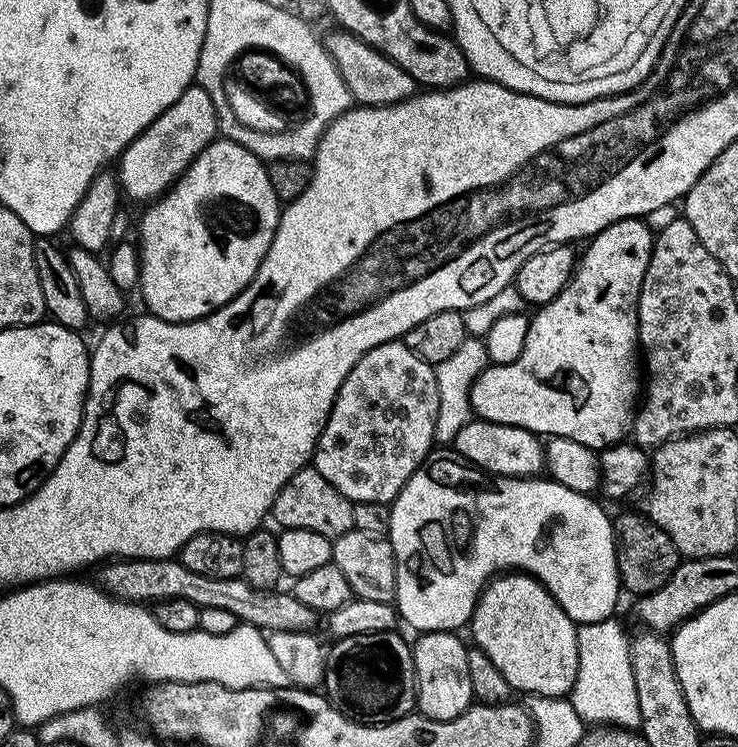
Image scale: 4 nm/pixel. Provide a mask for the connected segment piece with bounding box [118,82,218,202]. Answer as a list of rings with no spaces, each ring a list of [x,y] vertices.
[[[198,83],[189,84],[187,90],[146,130],[142,130],[128,147],[120,153],[118,179],[125,197],[132,200],[151,202],[164,195],[179,180],[183,172],[192,165],[192,159],[205,146],[217,139],[218,125],[214,102],[210,102],[210,94]]]

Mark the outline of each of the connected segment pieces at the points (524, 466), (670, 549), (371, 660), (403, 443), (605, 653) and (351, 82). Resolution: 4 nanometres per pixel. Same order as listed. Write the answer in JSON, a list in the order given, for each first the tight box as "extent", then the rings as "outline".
[{"extent":[454,418,545,478],"outline":[[[473,418],[466,426],[462,426],[462,430],[458,430],[454,450],[469,465],[494,476],[532,478],[545,467],[544,444],[535,432],[518,426],[490,422],[483,418]]]},{"extent":[612,511,681,598],"outline":[[[643,511],[624,512],[615,517],[612,533],[616,547],[616,569],[620,575],[620,583],[625,593],[633,592],[639,598],[666,586],[670,582],[670,574],[680,565],[681,554],[674,546],[670,534],[662,530]]]},{"extent":[323,631,416,724],"outline":[[[399,631],[379,632],[378,634],[358,634],[342,638],[327,649],[324,658],[323,691],[328,700],[342,714],[362,721],[363,724],[394,722],[408,716],[416,708],[416,671],[412,657],[412,644],[399,636]]]},{"extent":[311,339,438,505],"outline":[[[403,339],[391,340],[382,346],[374,346],[346,374],[336,395],[334,406],[324,423],[322,434],[316,440],[316,450],[311,463],[353,504],[358,502],[382,502],[391,505],[396,495],[419,468],[434,448],[434,422],[438,418],[438,382],[433,365],[427,364],[414,350],[405,346]]]},{"extent":[568,618,641,730],"outline":[[[613,618],[577,627],[578,676],[568,699],[586,724],[632,730],[640,725],[641,711],[638,707],[633,666],[627,650],[629,637],[617,622]]]},{"extent":[326,30,418,108],"outline":[[[335,30],[326,36],[326,47],[337,70],[346,82],[349,94],[357,105],[373,108],[397,104],[417,95],[418,85],[402,66],[398,66],[390,58],[386,58],[378,50],[374,50],[366,42],[362,42],[352,32]]]}]

